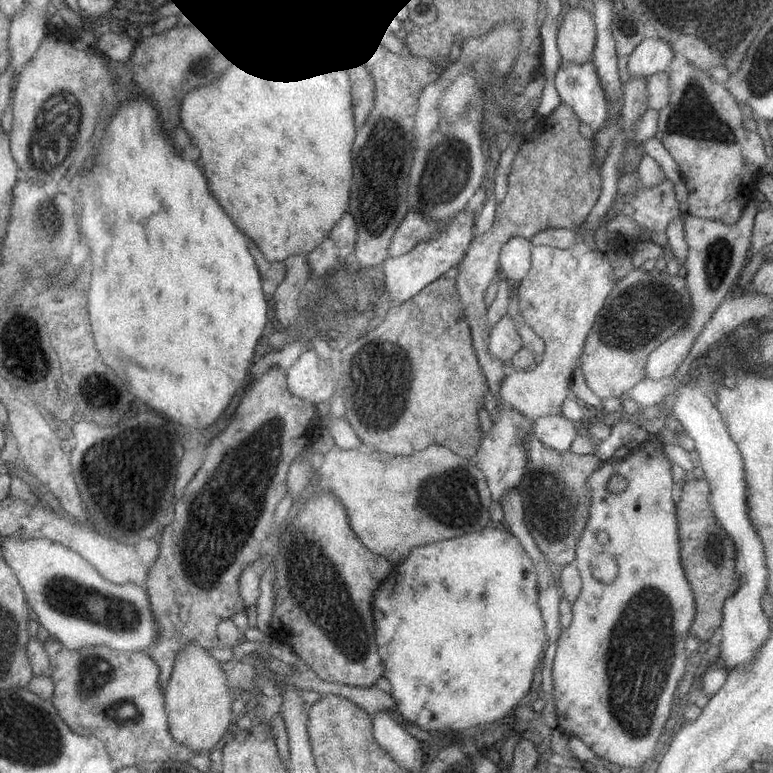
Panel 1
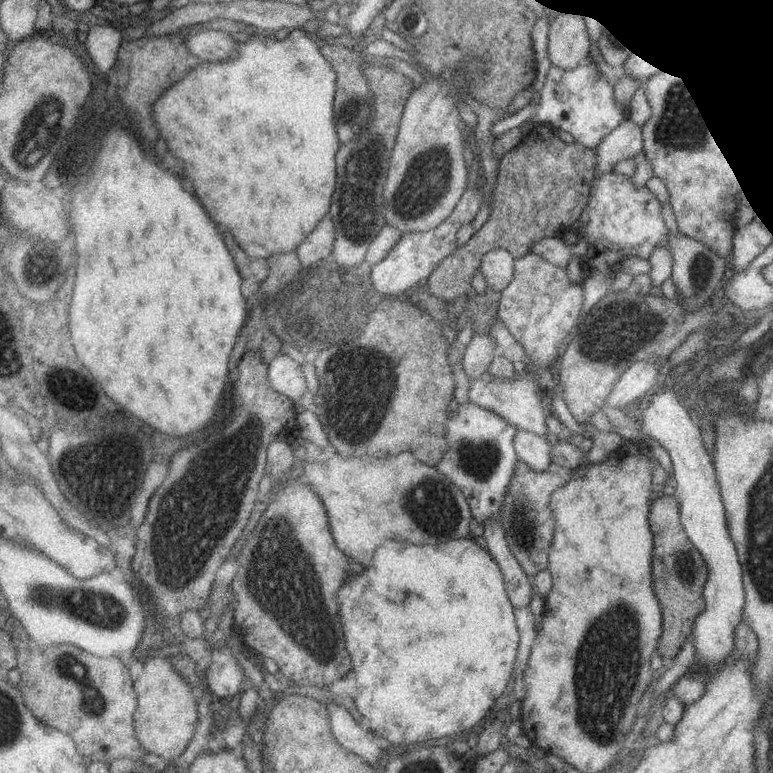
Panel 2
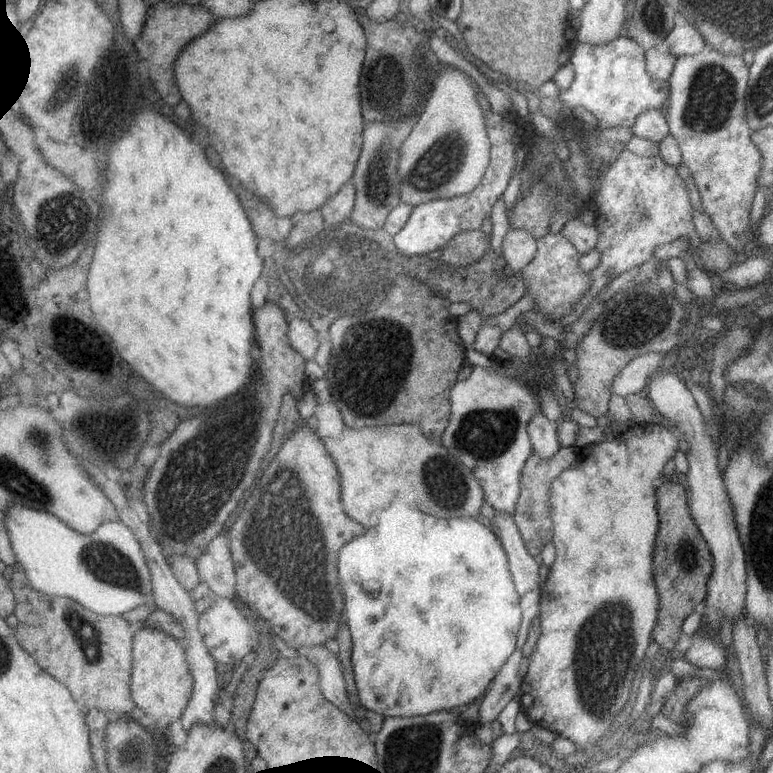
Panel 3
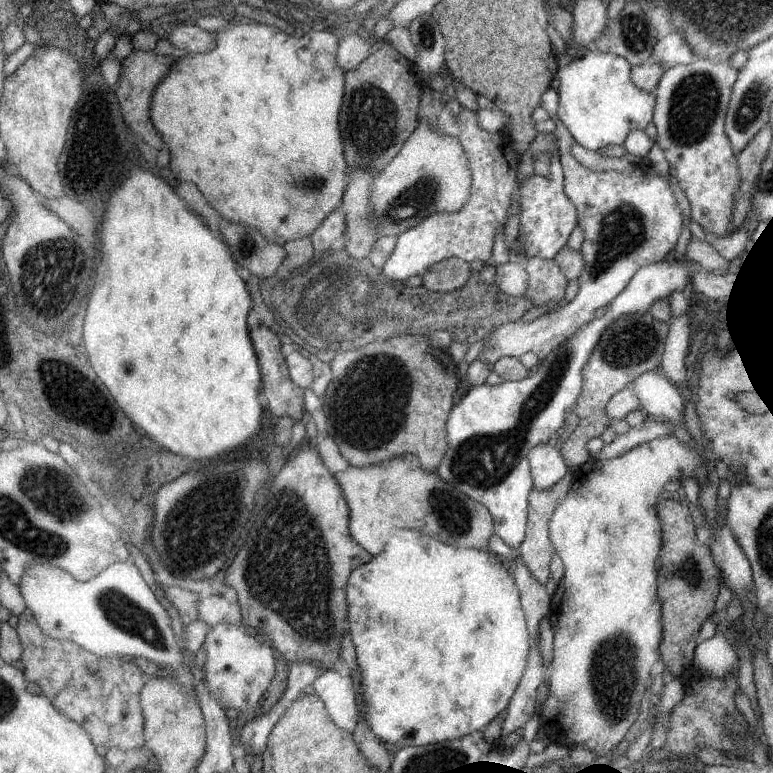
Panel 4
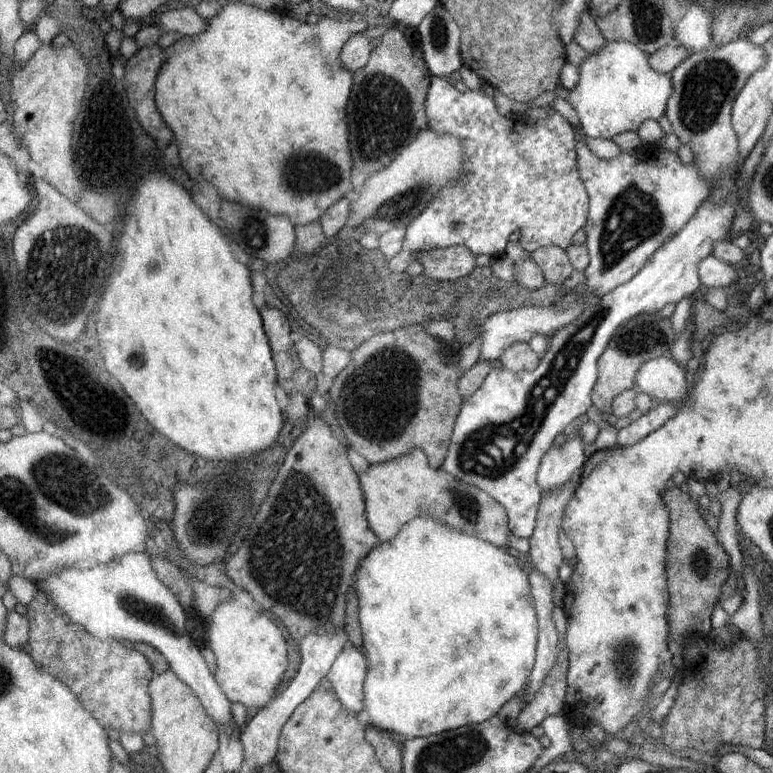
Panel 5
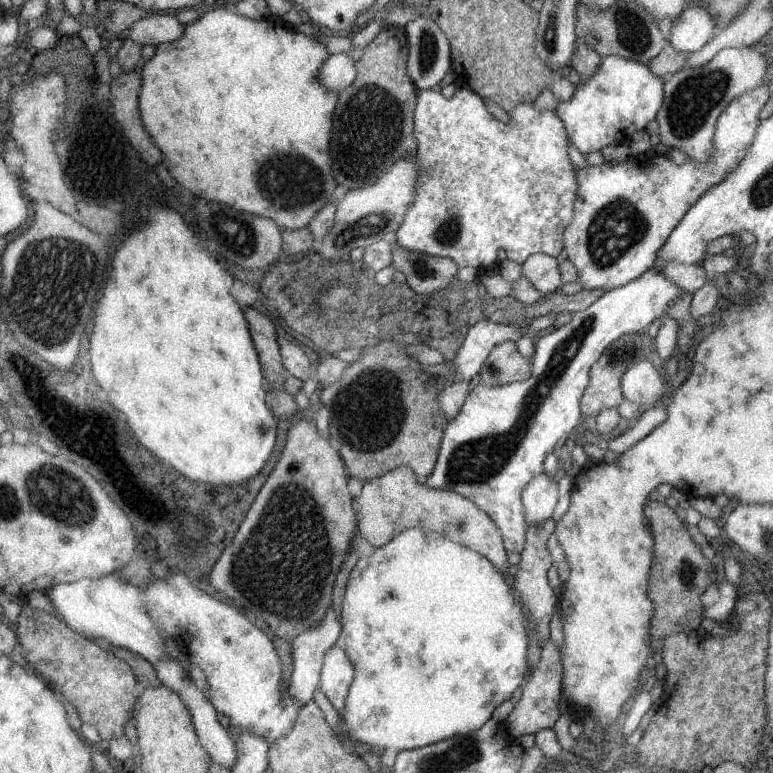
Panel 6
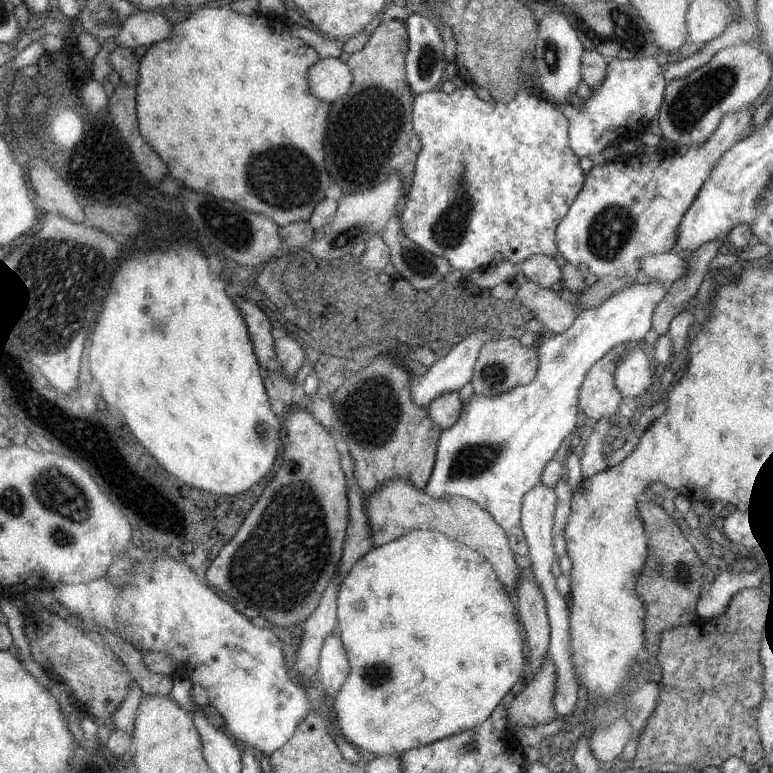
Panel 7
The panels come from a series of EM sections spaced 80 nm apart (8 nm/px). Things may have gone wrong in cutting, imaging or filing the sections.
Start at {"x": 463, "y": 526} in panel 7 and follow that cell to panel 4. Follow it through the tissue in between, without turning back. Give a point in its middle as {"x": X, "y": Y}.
{"x": 397, "y": 494}

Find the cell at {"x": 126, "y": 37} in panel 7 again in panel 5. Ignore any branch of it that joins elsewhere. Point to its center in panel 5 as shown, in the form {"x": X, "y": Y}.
{"x": 185, "y": 22}

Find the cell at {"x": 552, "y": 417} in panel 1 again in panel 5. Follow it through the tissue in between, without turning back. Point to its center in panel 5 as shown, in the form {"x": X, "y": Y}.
{"x": 557, "y": 465}

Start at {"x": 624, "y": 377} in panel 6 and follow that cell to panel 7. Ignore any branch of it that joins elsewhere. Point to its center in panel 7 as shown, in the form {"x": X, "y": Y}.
{"x": 632, "y": 377}

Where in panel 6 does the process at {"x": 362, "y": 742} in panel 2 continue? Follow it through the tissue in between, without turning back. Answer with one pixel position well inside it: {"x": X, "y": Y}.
{"x": 336, "y": 677}

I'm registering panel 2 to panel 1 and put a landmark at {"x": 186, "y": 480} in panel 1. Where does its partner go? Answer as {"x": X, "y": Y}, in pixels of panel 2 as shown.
{"x": 160, "y": 479}

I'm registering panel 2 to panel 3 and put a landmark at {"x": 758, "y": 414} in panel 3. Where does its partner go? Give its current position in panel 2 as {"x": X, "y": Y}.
{"x": 747, "y": 424}

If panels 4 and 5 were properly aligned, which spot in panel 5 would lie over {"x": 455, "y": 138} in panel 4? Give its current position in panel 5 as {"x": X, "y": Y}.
{"x": 466, "y": 127}

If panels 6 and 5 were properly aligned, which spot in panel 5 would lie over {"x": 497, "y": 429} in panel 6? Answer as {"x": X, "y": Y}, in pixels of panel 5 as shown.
{"x": 508, "y": 418}

